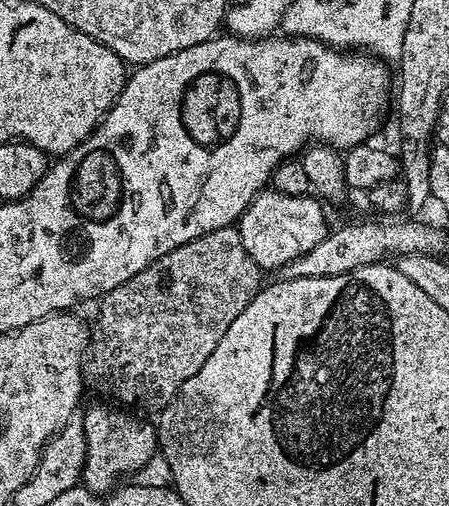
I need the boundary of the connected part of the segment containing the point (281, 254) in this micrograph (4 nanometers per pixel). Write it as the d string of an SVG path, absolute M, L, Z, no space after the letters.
M264 190L249 202L247 209L239 215L237 227L241 234L241 246L245 246L249 258L257 262L261 270L275 268L281 270L284 265L309 254L313 246L324 240L329 225L323 214L324 205L314 195L290 196L274 190Z

